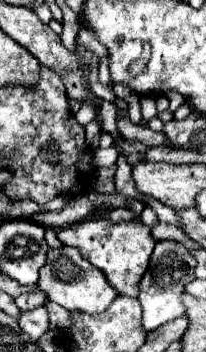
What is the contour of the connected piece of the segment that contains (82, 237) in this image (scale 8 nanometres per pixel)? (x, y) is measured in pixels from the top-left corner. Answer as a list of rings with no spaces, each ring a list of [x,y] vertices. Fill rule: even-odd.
[[[105,217],[103,219],[85,219],[79,221],[71,227],[65,227],[57,233],[59,241],[71,247],[77,247],[81,251],[81,255],[95,265],[97,269],[103,271],[103,275],[107,277],[109,285],[119,293],[119,295],[127,295],[127,297],[137,297],[139,289],[137,283],[141,281],[153,247],[155,247],[155,239],[151,235],[151,227],[143,225],[143,223],[133,223],[133,221],[121,221],[121,223],[109,223]]]

